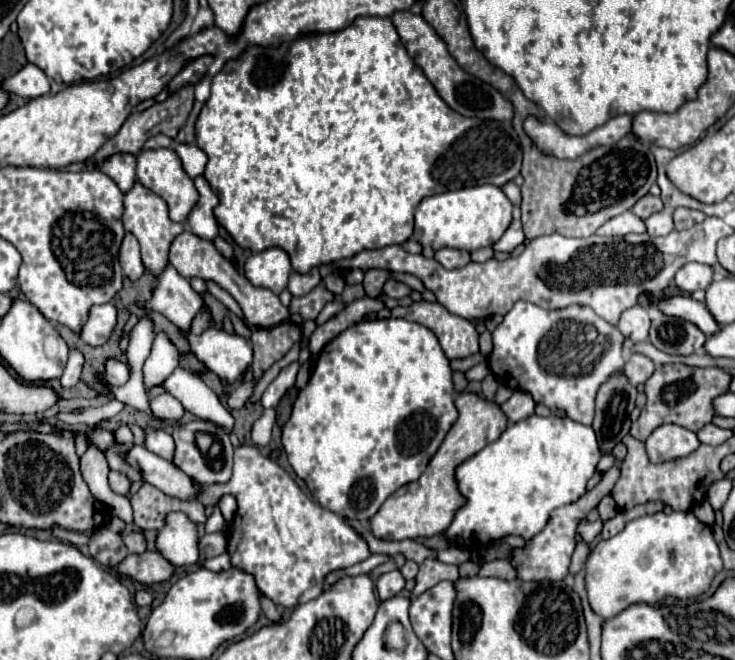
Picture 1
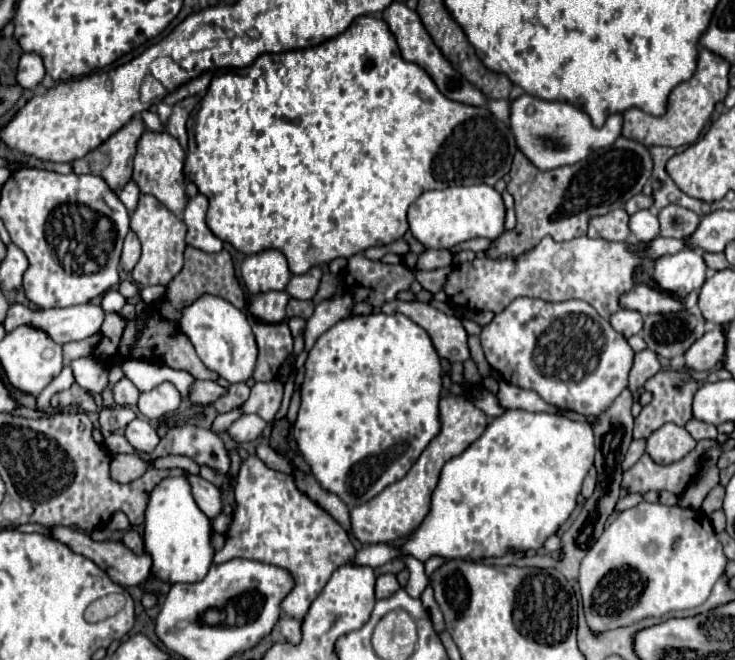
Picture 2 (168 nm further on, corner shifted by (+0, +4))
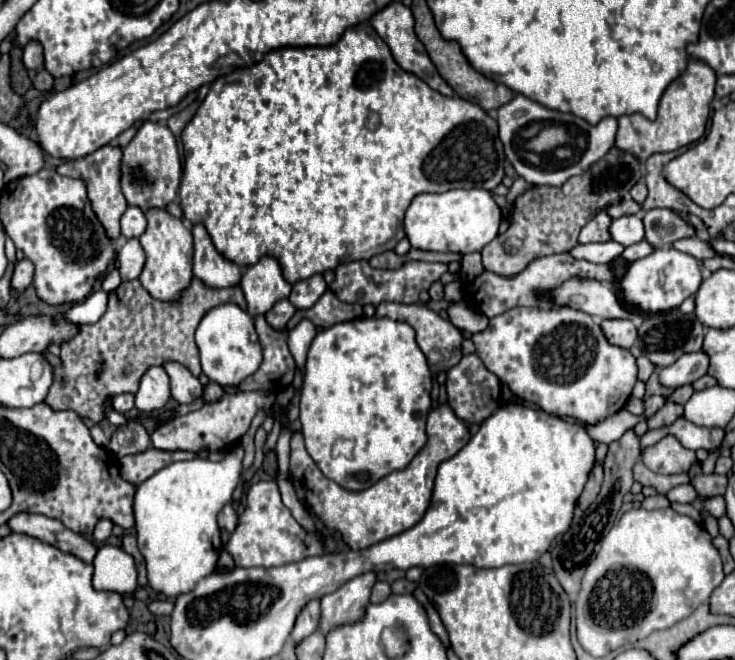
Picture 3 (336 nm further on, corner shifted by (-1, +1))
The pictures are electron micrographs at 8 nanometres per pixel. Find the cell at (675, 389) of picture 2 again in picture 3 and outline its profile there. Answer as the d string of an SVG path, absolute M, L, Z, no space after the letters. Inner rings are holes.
M668 403L668 405L664 405L656 415L652 415L652 417L648 419L648 429L658 429L658 427L662 427L662 425L670 425L670 423L674 423L678 417L682 417L682 405L672 405L672 403Z

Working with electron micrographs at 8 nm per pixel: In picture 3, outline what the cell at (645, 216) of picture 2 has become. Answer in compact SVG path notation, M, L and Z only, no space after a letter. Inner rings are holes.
M626 215L618 217L610 223L610 237L612 241L628 247L644 239L644 223L636 215Z

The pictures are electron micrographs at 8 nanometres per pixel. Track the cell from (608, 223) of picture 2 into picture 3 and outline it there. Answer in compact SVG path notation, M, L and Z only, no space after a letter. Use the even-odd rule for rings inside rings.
M606 211L598 213L592 221L588 221L584 225L584 229L580 231L578 243L604 243L604 241L610 241L610 233L608 233L610 221L612 219L606 215Z

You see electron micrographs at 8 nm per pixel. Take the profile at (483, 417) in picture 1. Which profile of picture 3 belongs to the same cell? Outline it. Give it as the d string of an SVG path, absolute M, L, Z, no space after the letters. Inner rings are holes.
M440 405L430 411L426 421L426 435L426 445L408 463L406 469L382 477L364 491L348 491L322 475L304 447L302 433L294 433L290 441L290 477L300 503L310 509L326 525L326 529L340 531L344 543L350 549L368 549L382 539L414 527L430 505L438 465L456 455L470 439L468 425L458 419L448 405Z

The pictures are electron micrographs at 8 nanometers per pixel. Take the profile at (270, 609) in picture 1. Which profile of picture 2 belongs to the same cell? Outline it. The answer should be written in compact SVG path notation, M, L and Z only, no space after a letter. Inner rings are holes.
M283 614L277 622L277 628L283 632L287 642L291 642L291 644L297 644L301 640L301 622L297 622L295 618L289 618Z

